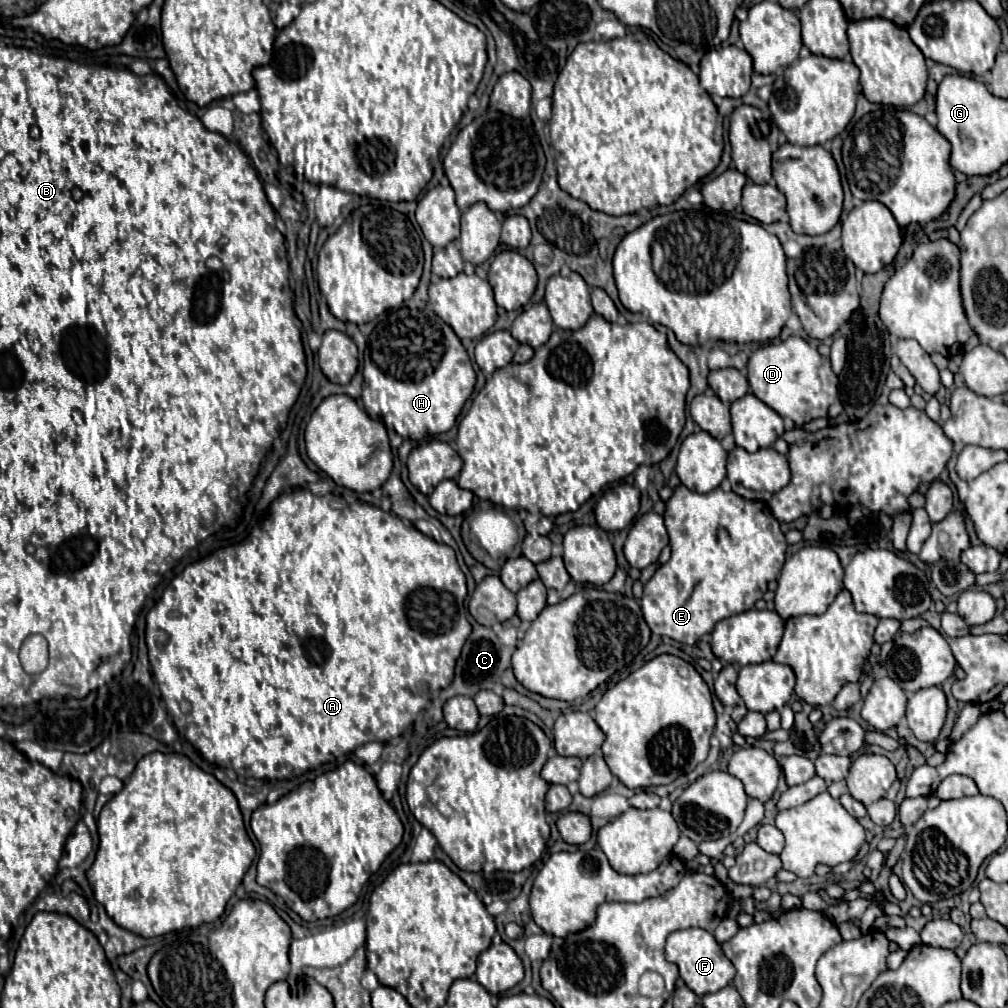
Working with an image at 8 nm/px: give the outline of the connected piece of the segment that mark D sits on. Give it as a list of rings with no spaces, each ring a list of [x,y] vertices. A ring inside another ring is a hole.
[[[789,336],[785,342],[775,342],[755,350],[747,364],[747,380],[753,394],[773,408],[779,416],[803,426],[815,418],[825,418],[829,406],[837,400],[837,374],[831,370],[829,358],[823,358],[817,348],[809,346],[801,336]]]

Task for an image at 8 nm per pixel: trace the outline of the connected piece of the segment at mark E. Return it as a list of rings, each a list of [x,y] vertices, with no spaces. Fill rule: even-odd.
[[[679,486],[667,500],[663,518],[671,538],[671,558],[645,584],[641,598],[643,618],[653,634],[669,636],[681,644],[693,644],[703,634],[709,634],[719,620],[751,610],[767,592],[767,584],[779,576],[779,570],[785,562],[787,544],[783,532],[779,530],[779,522],[773,518],[765,502],[743,500],[735,492],[723,492],[721,488],[709,494],[699,494]],[[719,528],[725,528],[729,534],[727,542],[723,544],[717,540]]]

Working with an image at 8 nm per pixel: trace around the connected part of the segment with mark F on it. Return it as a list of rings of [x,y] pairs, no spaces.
[[[687,928],[687,930],[677,930],[667,938],[667,946],[665,946],[665,956],[669,962],[679,966],[679,976],[681,980],[687,984],[687,988],[691,988],[697,996],[705,996],[709,992],[717,992],[721,988],[725,988],[727,984],[731,984],[733,976],[735,976],[735,966],[731,964],[731,960],[723,954],[721,946],[717,944],[717,940],[713,938],[711,932],[703,930],[703,928]]]

